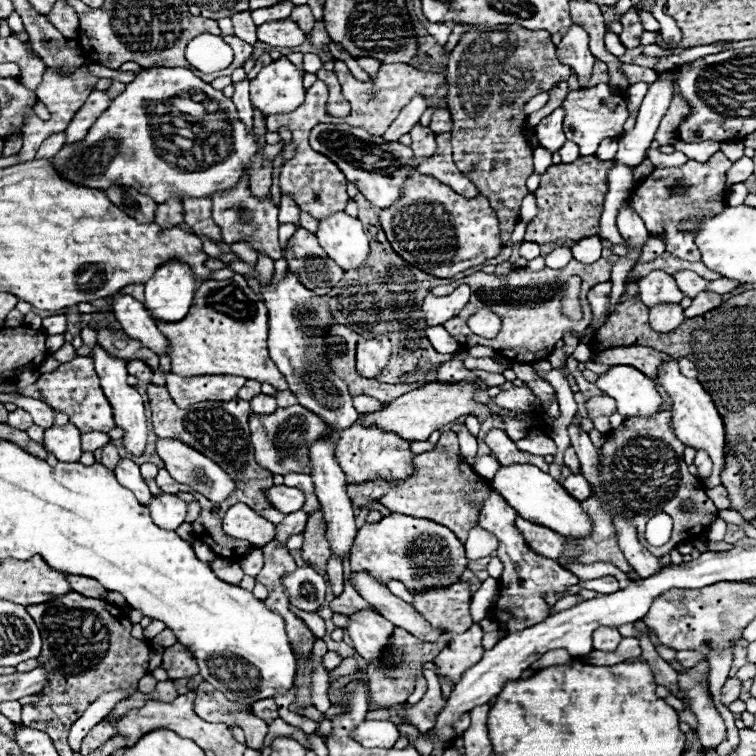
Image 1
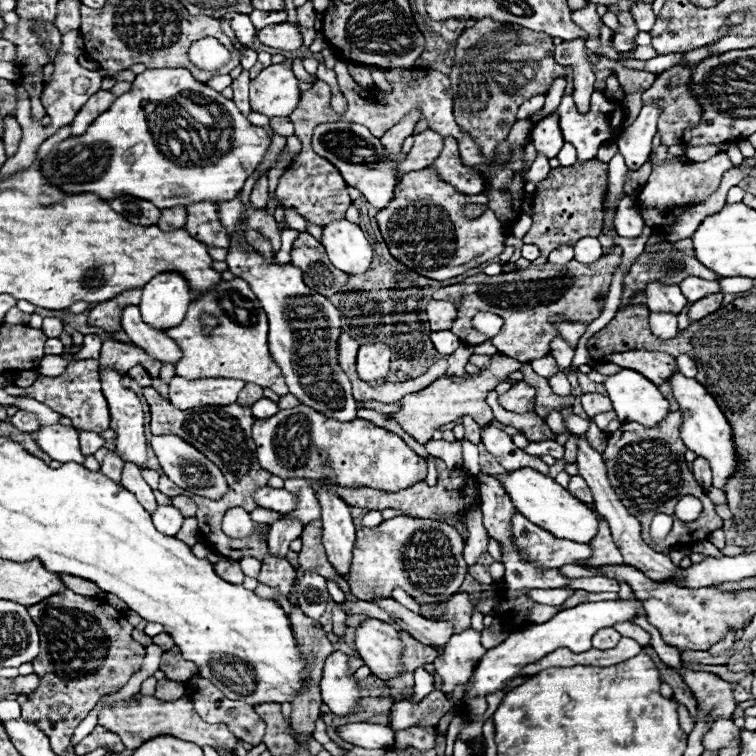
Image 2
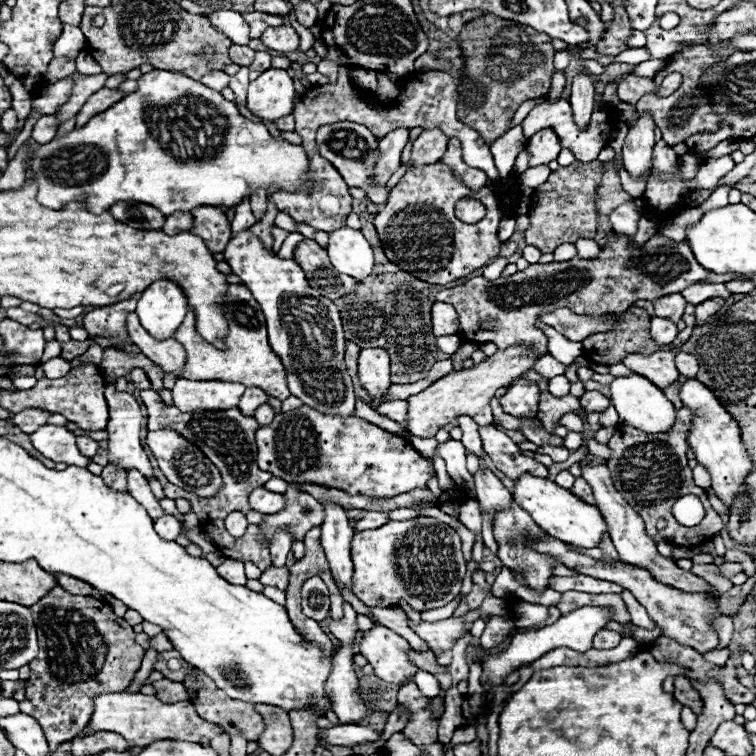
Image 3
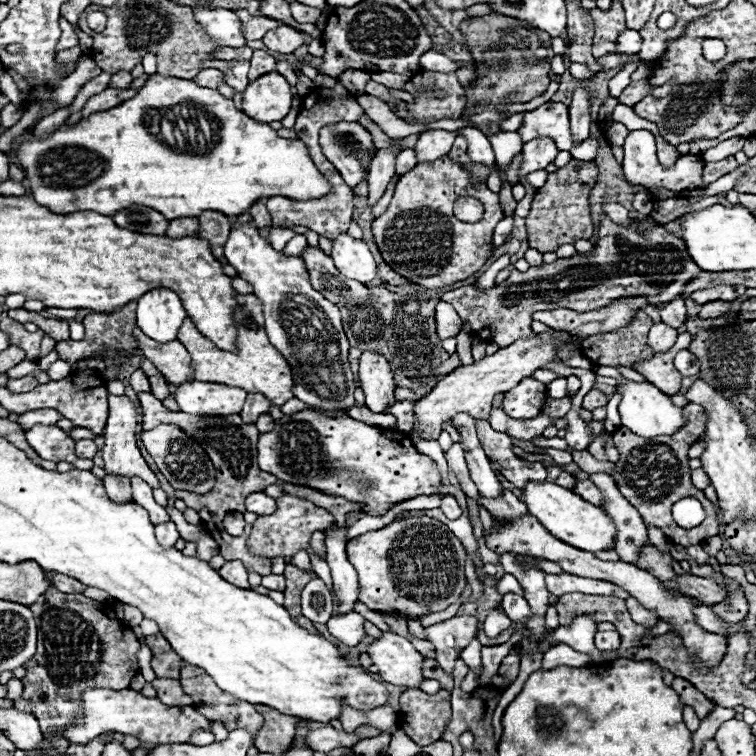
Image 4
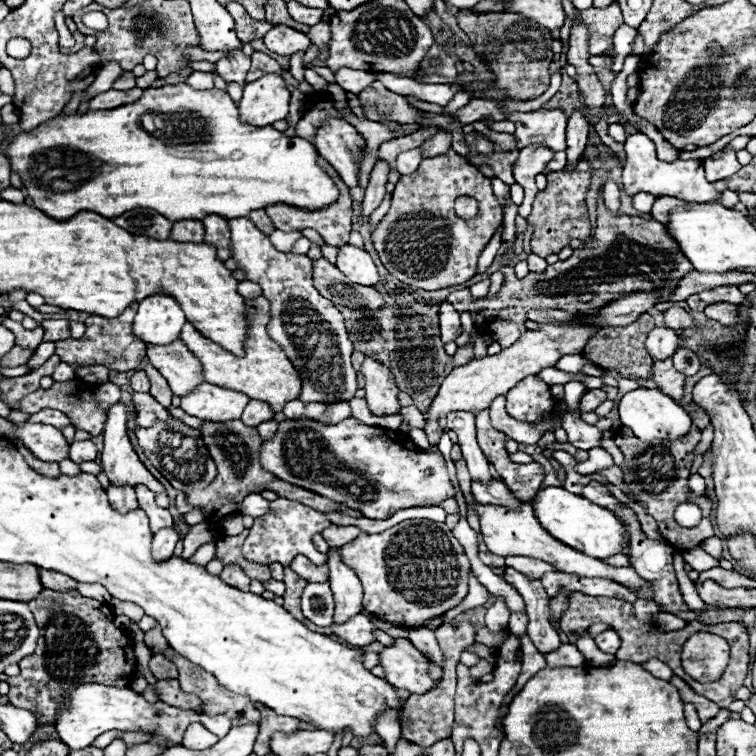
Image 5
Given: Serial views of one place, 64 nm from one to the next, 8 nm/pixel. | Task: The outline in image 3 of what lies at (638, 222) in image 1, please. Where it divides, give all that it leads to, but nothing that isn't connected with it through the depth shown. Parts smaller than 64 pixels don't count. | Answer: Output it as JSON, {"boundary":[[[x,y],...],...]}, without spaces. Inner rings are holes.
{"boundary":[[[630,200],[630,202],[624,202],[620,204],[612,214],[610,214],[610,220],[612,220],[612,226],[614,226],[614,232],[618,234],[628,234],[628,236],[634,236],[636,230],[638,230],[638,220],[640,220],[640,212],[636,208],[636,200]]]}

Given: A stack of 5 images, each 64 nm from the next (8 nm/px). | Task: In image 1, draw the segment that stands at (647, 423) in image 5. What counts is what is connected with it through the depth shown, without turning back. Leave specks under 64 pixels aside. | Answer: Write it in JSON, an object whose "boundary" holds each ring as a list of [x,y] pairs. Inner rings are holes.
{"boundary":[[[610,366],[608,372],[598,374],[596,386],[616,400],[624,418],[660,412],[662,398],[654,388],[654,380],[634,366]]]}

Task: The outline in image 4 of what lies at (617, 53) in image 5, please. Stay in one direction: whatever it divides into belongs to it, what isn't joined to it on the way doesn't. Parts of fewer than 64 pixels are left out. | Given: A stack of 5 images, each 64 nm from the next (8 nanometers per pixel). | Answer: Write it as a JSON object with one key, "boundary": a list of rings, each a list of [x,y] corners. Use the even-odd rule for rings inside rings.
{"boundary":[[[624,30],[618,38],[618,54],[636,54],[642,46],[642,38],[636,30]]]}

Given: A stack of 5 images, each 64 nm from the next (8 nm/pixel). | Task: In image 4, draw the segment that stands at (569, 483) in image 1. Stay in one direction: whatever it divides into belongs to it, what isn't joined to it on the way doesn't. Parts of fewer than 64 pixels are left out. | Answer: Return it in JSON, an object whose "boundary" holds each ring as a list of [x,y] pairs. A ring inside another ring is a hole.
{"boundary":[[[578,480],[574,492],[576,492],[578,496],[582,496],[582,498],[584,498],[586,502],[590,502],[590,504],[596,504],[596,506],[602,504],[600,492],[598,492],[598,488],[596,488],[590,480]]]}

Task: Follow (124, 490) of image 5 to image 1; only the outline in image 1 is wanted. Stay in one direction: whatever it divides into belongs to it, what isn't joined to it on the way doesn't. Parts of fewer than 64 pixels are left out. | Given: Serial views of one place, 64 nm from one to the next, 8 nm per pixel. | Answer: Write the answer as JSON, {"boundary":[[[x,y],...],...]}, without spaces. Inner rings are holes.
{"boundary":[[[108,442],[108,444],[102,448],[102,460],[100,460],[100,462],[102,462],[106,468],[114,470],[118,460],[120,460],[120,456],[118,456],[118,448],[116,448],[112,442]]]}

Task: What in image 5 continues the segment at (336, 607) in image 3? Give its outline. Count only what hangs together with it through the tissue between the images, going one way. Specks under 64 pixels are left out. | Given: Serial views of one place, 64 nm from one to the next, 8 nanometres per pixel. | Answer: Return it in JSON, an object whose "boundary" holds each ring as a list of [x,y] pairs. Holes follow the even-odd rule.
{"boundary":[[[276,498],[272,502],[272,508],[268,514],[254,520],[254,526],[250,528],[250,534],[242,546],[244,558],[258,562],[258,564],[272,564],[280,562],[282,566],[290,566],[294,556],[304,554],[308,556],[316,566],[326,566],[326,554],[320,554],[314,544],[312,536],[320,534],[324,528],[328,528],[332,522],[326,518],[324,512],[312,510],[310,506],[304,506],[296,500],[288,498]]]}

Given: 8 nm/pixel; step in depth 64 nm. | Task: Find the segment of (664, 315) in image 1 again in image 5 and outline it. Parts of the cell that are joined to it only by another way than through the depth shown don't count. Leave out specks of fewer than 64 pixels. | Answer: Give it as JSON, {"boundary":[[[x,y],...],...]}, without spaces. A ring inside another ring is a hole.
{"boundary":[[[656,326],[648,338],[646,338],[646,350],[654,360],[664,360],[676,352],[678,346],[678,336],[672,328]]]}

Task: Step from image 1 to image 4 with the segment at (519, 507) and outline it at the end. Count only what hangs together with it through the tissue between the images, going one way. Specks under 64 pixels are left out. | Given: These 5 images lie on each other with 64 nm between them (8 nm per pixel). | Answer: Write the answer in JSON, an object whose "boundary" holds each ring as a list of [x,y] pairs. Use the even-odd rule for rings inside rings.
{"boundary":[[[528,482],[522,488],[522,502],[528,506],[528,512],[556,538],[560,538],[562,542],[586,550],[586,552],[598,552],[598,550],[608,550],[608,546],[612,548],[614,544],[614,534],[616,528],[612,524],[612,520],[608,518],[608,514],[582,500],[578,494],[574,494],[568,488],[562,488],[554,482]]]}

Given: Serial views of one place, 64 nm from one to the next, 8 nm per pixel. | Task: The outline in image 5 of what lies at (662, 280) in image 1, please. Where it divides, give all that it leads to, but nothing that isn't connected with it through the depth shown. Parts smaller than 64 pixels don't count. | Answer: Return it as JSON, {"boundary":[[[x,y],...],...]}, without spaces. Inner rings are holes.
{"boundary":[[[676,304],[676,306],[672,306],[670,310],[664,312],[664,322],[666,322],[668,328],[678,330],[678,328],[688,328],[688,326],[694,322],[694,318],[692,318],[684,308],[680,308],[680,306]]]}

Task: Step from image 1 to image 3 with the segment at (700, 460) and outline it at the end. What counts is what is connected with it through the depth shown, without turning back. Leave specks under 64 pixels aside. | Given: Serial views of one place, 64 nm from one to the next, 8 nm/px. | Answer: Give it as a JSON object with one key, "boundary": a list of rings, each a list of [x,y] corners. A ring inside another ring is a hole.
{"boundary":[[[696,464],[692,472],[694,472],[694,482],[696,482],[696,486],[700,486],[700,488],[710,488],[710,474],[708,474],[708,470],[706,470],[702,464]]]}

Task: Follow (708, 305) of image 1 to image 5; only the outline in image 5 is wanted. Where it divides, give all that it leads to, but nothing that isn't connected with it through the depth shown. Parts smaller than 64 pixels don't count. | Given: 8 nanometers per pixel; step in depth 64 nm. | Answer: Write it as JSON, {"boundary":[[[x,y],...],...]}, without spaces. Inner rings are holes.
{"boundary":[[[718,302],[716,306],[706,306],[704,308],[704,316],[722,322],[724,326],[734,326],[740,324],[740,316],[738,316],[738,308],[736,306],[728,306],[726,302]]]}

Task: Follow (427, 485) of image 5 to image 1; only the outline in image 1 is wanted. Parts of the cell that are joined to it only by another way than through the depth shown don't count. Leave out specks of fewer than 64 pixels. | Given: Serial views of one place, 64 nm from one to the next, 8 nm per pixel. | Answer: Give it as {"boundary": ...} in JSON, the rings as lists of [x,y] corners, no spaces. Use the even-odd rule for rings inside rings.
{"boundary":[[[300,404],[292,408],[276,408],[272,414],[250,414],[250,440],[256,452],[256,462],[272,474],[306,472],[310,474],[308,446],[326,432],[326,424]],[[360,420],[354,422],[348,430],[344,430],[344,434],[340,434],[336,446],[336,460],[342,466],[348,484],[376,480],[376,478],[388,478],[388,480],[408,478],[412,476],[412,458],[414,454],[410,452],[406,440],[402,440],[392,432],[384,432],[376,426],[364,428]]]}

